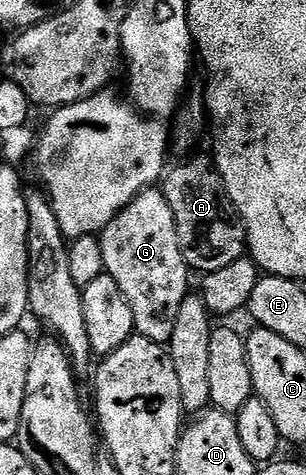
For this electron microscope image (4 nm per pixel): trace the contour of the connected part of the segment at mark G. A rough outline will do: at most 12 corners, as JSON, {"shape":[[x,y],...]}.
{"shape":[[144,190],[99,235],[140,337],[191,292],[171,204]]}

